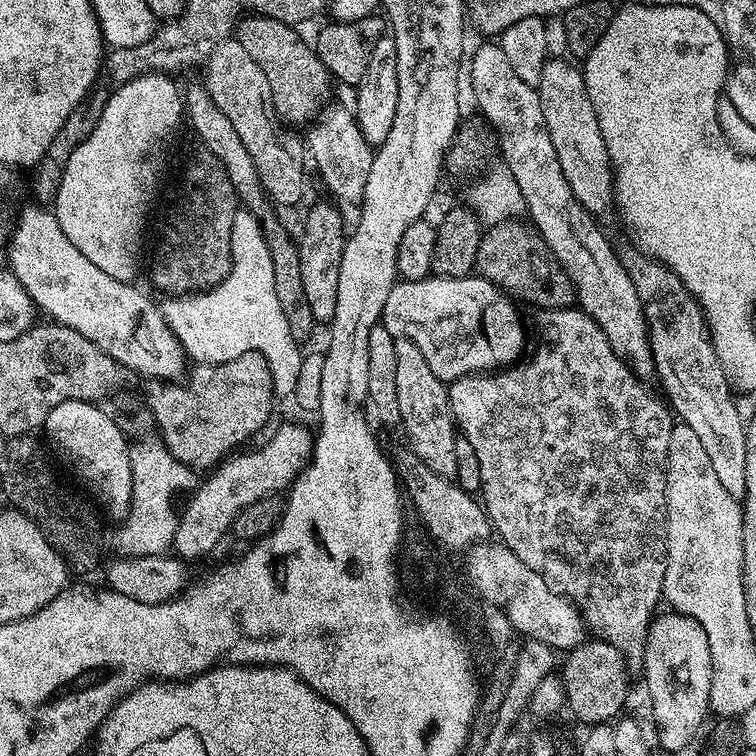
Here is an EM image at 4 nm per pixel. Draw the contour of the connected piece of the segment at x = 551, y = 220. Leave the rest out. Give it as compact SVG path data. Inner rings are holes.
M496 42L482 45L473 54L472 65L466 68L466 80L472 83L472 96L481 114L504 138L503 163L514 182L518 182L527 219L576 287L579 311L599 326L612 349L627 360L637 376L651 377L654 365L644 306L636 296L634 282L624 269L617 249L612 249L607 236L596 225L599 223L580 205L578 198L574 198L574 190L570 190L570 182L566 182L554 142L550 142L550 130L546 130L546 118L542 118L539 91L518 78Z

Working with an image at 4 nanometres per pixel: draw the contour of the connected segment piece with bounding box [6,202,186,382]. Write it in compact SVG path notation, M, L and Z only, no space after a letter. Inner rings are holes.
M32 202L29 208L22 209L20 225L17 228L15 225L11 233L6 255L10 271L18 278L18 282L22 282L26 294L30 294L37 309L43 315L44 312L48 315L45 317L49 321L66 326L70 330L78 330L82 338L90 338L90 342L94 342L94 346L101 348L111 360L116 361L121 369L129 368L140 376L149 376L149 381L176 382L185 375L186 353L178 338L169 330L158 304L142 289L135 288L135 283L110 278L110 274L98 270L98 266L94 266L94 262L90 262L90 258L86 258L86 254L82 254L78 246L74 246L74 242L66 238L66 234L62 234L62 226L58 226L55 211L36 202Z

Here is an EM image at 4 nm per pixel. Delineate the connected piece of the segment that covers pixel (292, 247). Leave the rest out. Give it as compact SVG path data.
M203 83L192 84L183 93L186 120L196 131L196 136L209 148L211 155L219 160L226 170L230 182L236 191L236 199L247 211L257 218L263 218L264 241L270 250L270 262L274 265L274 290L278 293L278 302L282 306L282 314L286 314L286 326L290 326L290 334L297 342L304 342L312 336L312 327L317 327L310 302L306 302L306 293L302 286L302 262L300 261L300 246L290 233L284 229L284 224L276 216L268 216L274 211L274 205L264 192L258 170L254 166L254 158L242 146L242 138L238 138L238 130L234 130L230 118L214 106L214 98L210 98Z

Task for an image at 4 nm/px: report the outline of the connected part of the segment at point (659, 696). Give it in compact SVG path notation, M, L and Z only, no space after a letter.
M675 610L665 611L653 619L646 638L646 654L642 677L648 683L648 696L652 699L652 712L660 725L656 728L656 736L660 744L668 752L680 752L692 744L692 739L700 732L704 719L709 719L710 682L712 681L712 659L710 646L706 642L706 634L702 626L689 616L681 616Z

